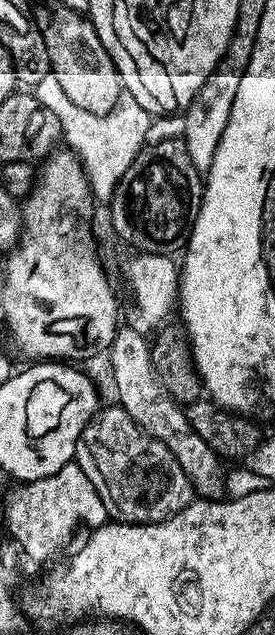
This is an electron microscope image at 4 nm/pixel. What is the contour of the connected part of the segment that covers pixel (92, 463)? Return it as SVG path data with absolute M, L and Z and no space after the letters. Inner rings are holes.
M119 407L113 409L101 408L96 416L89 421L86 428L76 444L75 464L79 465L81 471L94 483L94 491L102 499L109 518L113 522L126 525L149 525L170 519L178 515L194 499L194 490L186 471L178 467L178 459L170 455L170 447L166 447L158 439L146 435L126 415L126 411Z

